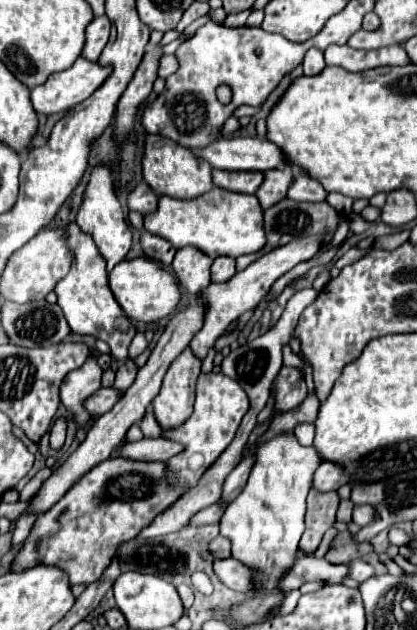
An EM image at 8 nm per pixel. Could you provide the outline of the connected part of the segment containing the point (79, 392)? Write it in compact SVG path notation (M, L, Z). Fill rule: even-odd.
M87 358L87 362L81 368L69 372L61 384L61 404L67 412L71 412L71 418L77 428L85 426L91 418L83 404L87 396L101 388L101 374L103 370L97 366L95 358Z

